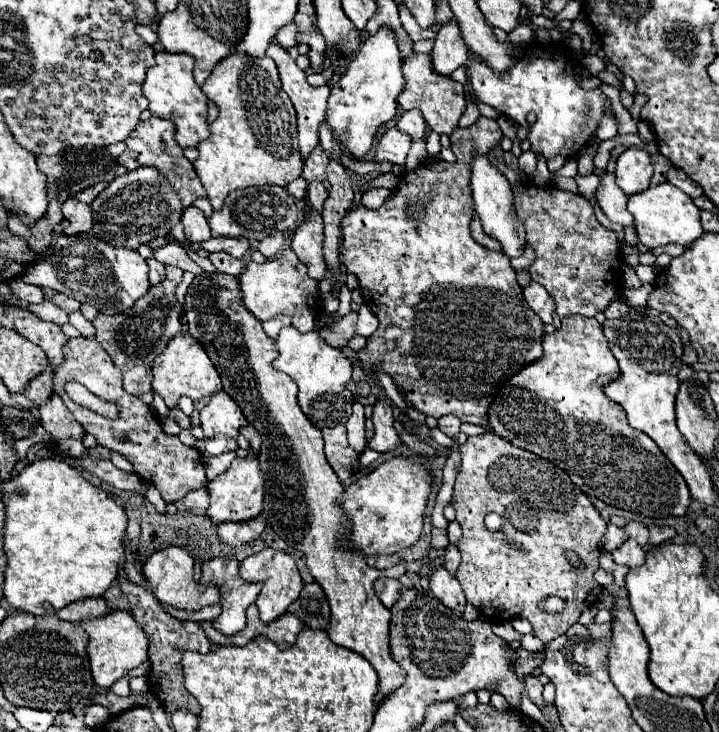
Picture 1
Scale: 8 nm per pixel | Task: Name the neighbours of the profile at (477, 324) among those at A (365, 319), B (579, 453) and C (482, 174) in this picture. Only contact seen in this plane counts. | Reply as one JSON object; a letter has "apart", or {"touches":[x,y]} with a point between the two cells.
{"A":{"touches":[375,317]},"B":{"touches":[532,363]},"C":{"touches":[470,186]}}

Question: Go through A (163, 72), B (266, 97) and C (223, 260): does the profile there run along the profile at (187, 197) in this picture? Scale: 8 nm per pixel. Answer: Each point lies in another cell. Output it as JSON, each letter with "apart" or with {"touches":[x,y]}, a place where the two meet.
{"A":{"touches":[174,126]},"B":{"touches":[200,179]},"C":"apart"}

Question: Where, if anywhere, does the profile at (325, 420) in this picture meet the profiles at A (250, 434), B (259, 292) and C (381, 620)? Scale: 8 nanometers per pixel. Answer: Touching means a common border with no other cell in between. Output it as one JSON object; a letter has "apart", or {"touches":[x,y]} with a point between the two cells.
{"A":"apart","B":{"touches":[301,331]},"C":{"touches":[295,385]}}

